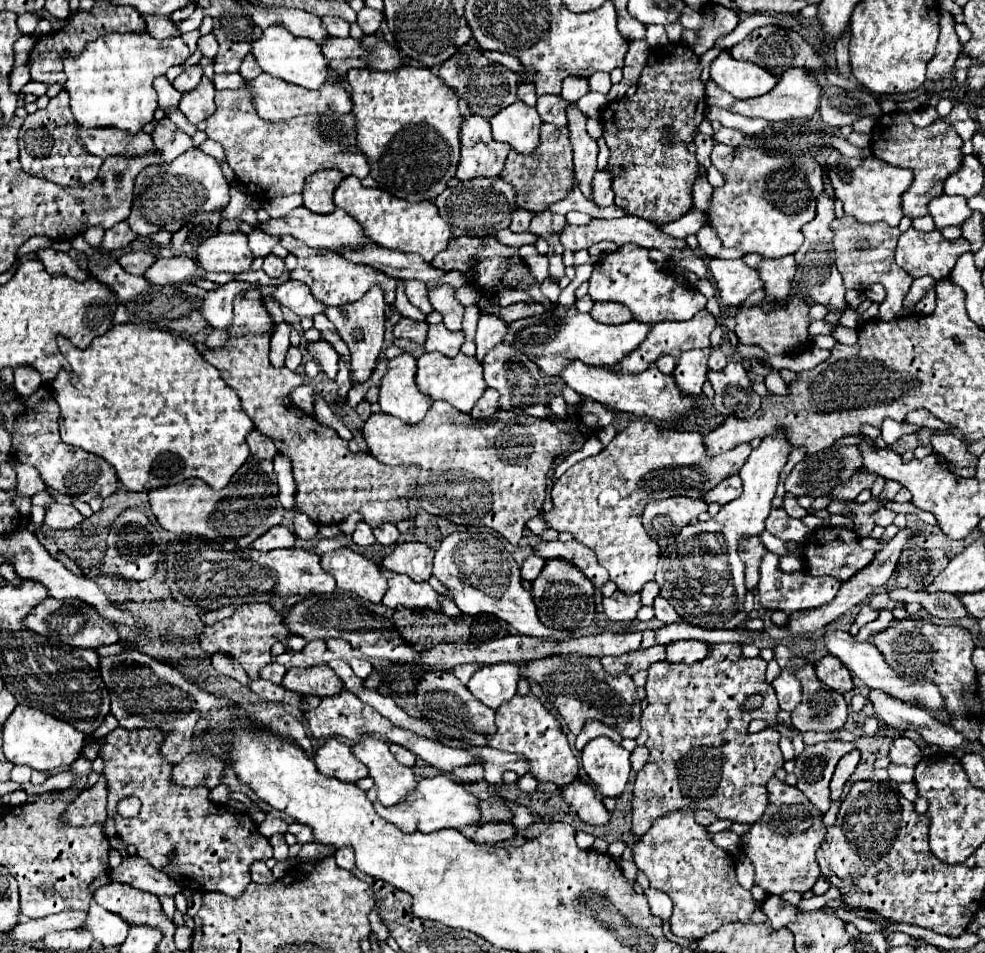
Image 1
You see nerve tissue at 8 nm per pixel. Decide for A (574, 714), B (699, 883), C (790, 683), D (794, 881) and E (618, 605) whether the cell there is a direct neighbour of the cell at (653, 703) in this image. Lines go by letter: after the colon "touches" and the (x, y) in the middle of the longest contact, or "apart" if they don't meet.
A: touches (639, 720)
B: touches (664, 815)
C: touches (776, 697)
D: touches (768, 799)
E: apart

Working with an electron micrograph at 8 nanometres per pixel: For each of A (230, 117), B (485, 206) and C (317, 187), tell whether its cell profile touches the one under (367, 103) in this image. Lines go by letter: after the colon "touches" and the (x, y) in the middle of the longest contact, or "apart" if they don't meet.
A: touches (358, 146)
B: touches (440, 193)
C: apart

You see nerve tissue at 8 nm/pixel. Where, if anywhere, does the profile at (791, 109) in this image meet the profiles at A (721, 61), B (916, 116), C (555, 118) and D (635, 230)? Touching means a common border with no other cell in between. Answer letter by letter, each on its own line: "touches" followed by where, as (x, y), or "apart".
A: touches (759, 95)
B: apart
C: apart
D: apart

